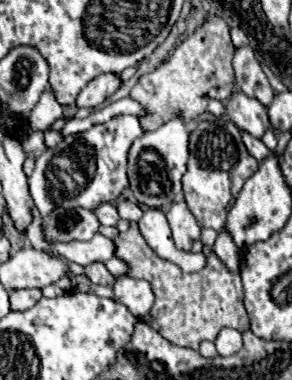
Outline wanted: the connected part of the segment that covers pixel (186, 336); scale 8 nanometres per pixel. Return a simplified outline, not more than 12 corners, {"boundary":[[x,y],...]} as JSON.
{"boundary":[[136,223],[114,239],[130,277],[152,283],[152,327],[198,349],[220,329],[248,329],[240,275],[210,247],[184,273]]}

